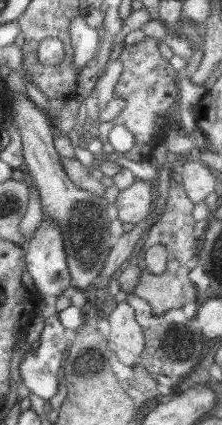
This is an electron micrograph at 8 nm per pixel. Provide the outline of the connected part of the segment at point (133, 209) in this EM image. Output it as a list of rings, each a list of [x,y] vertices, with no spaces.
[[[136,179],[131,187],[119,191],[115,202],[118,219],[134,224],[143,221],[153,209],[154,190],[150,182]]]

